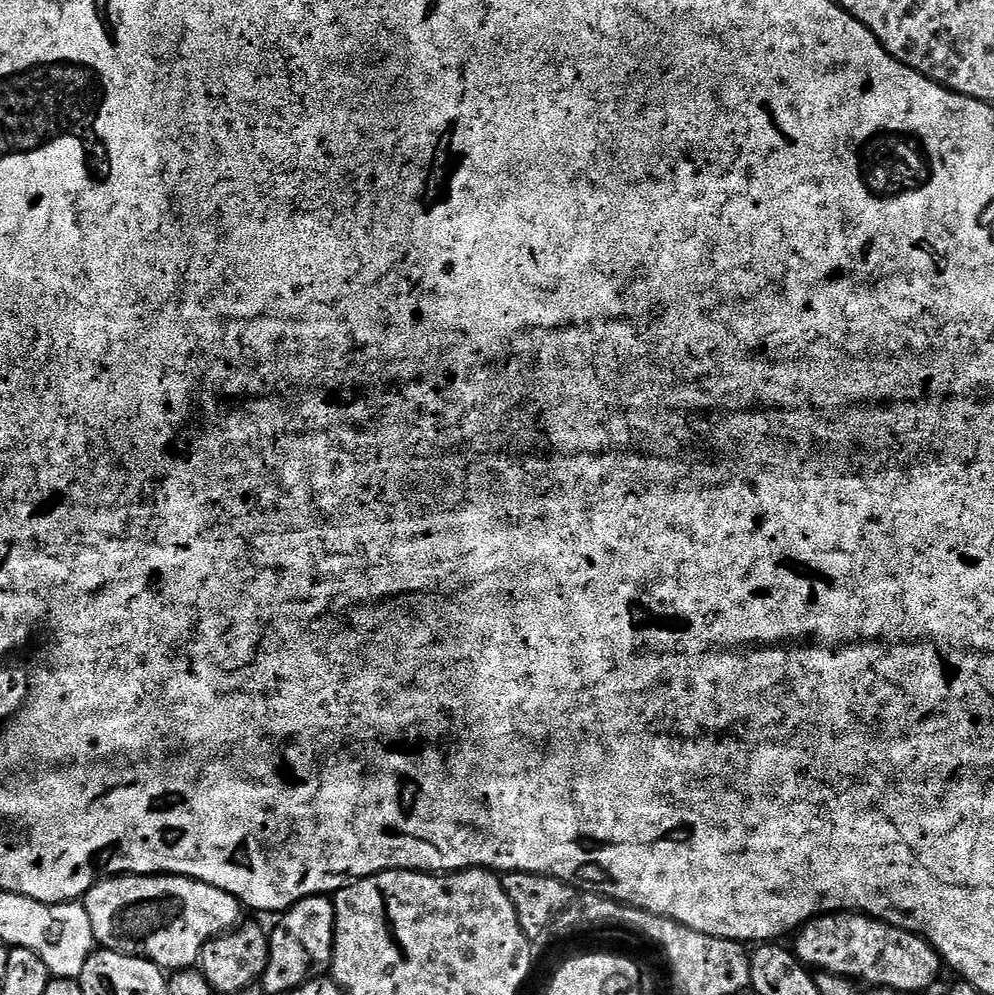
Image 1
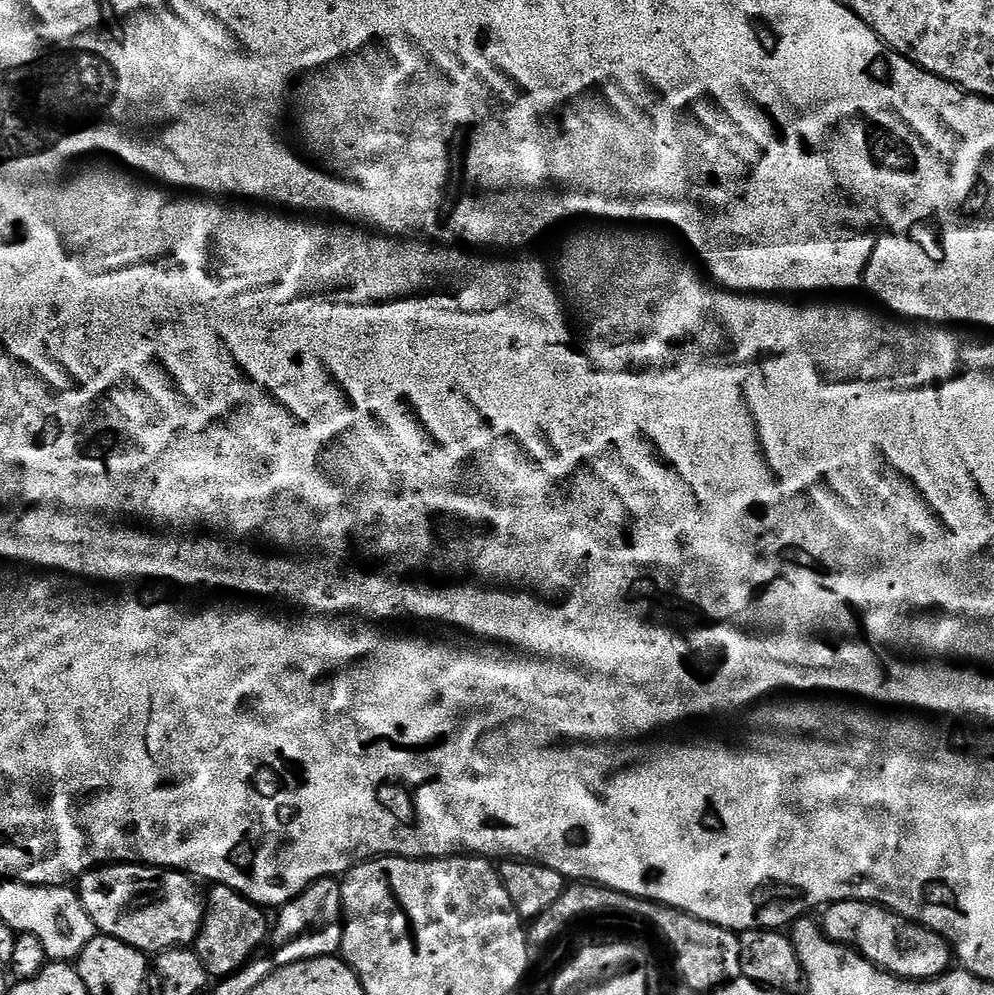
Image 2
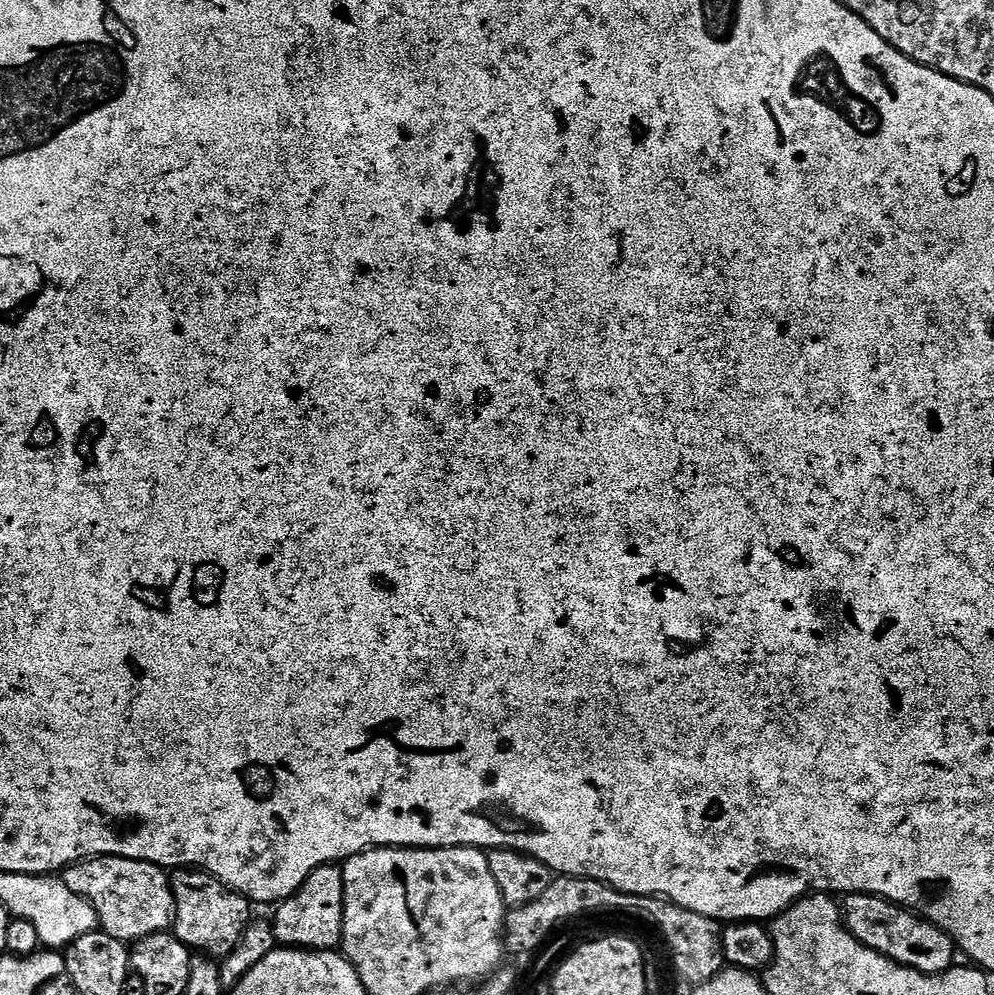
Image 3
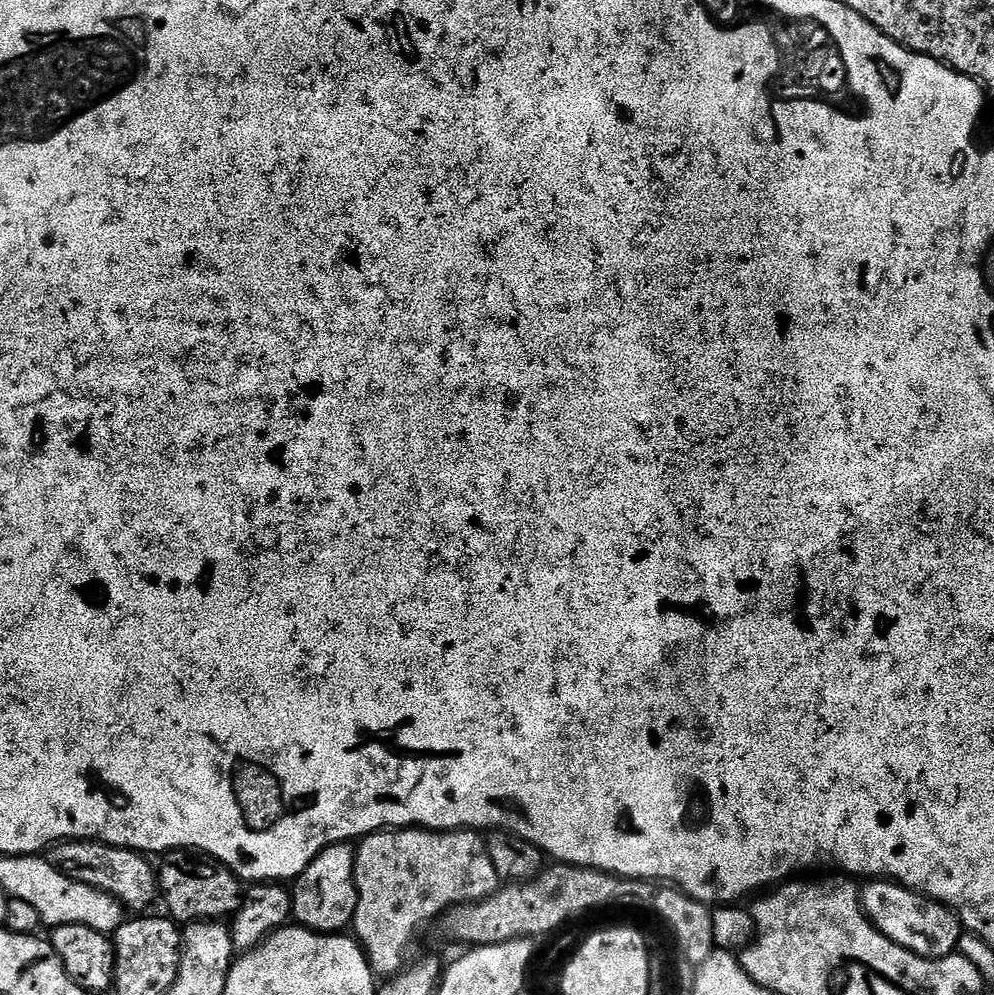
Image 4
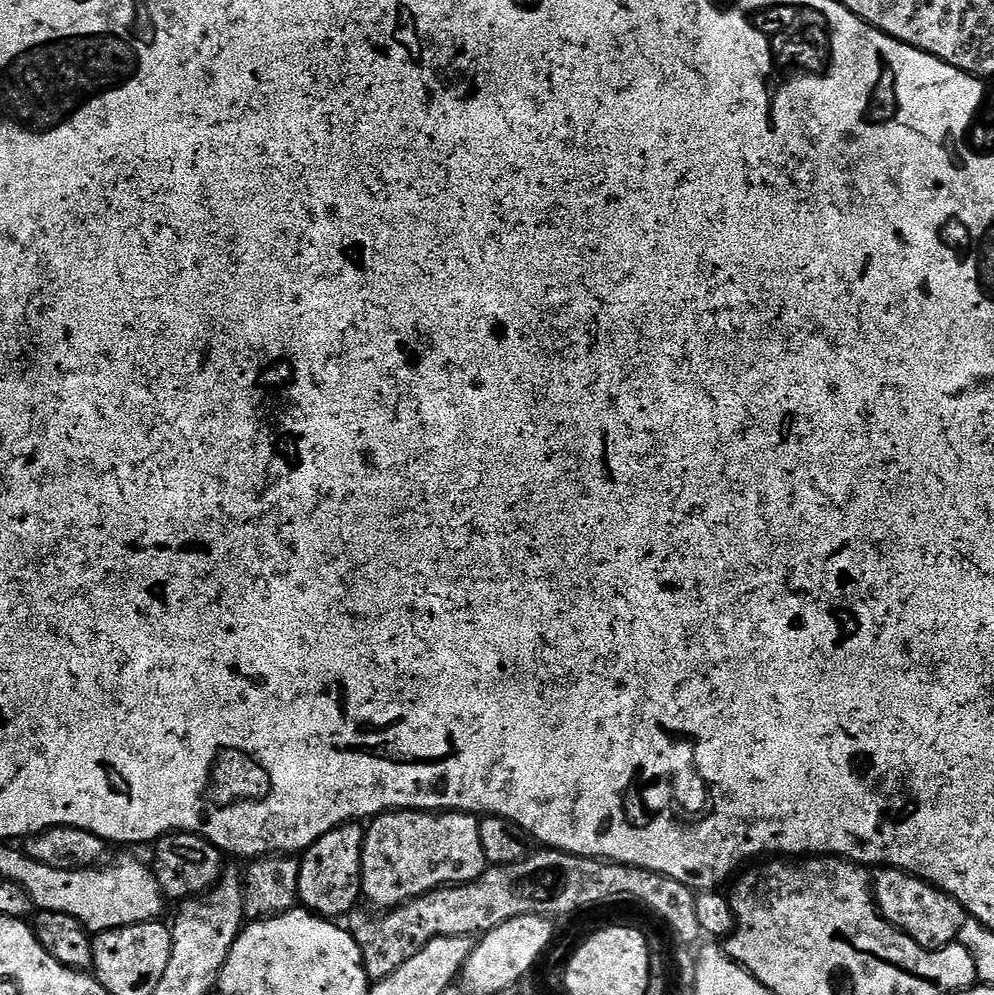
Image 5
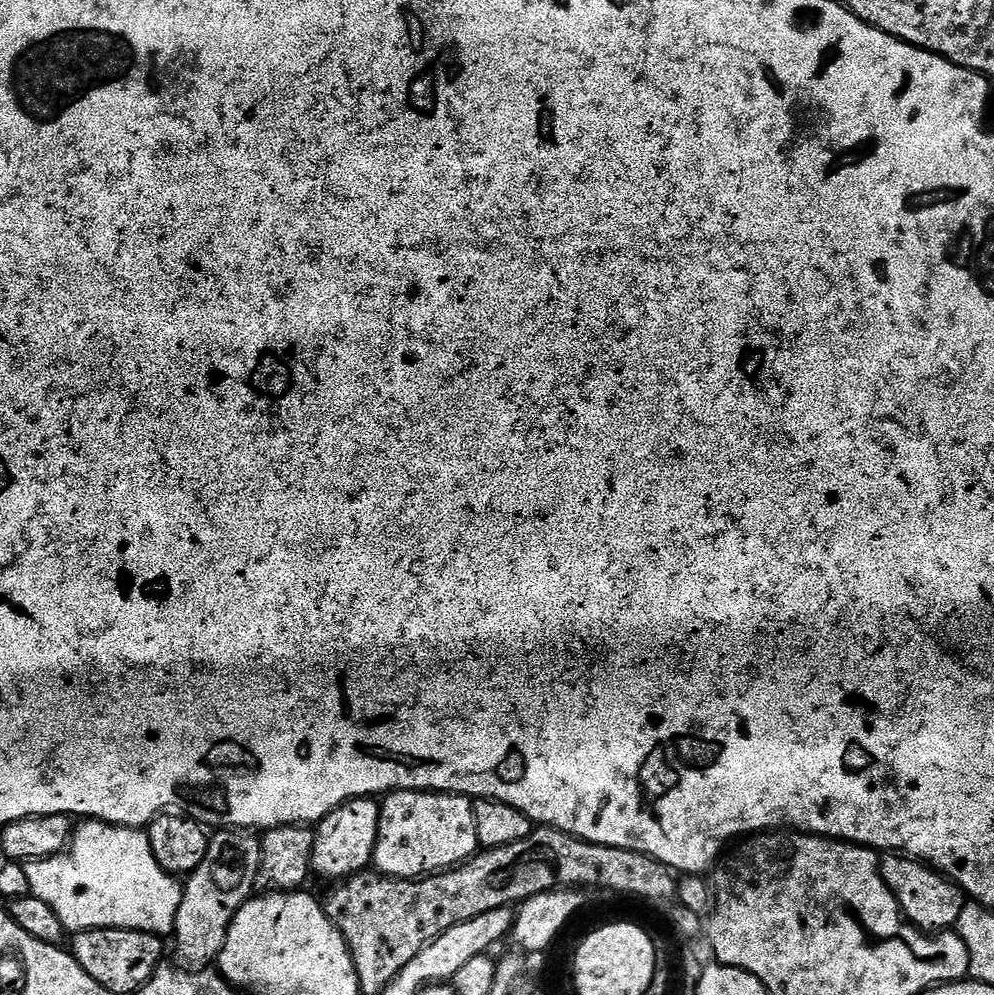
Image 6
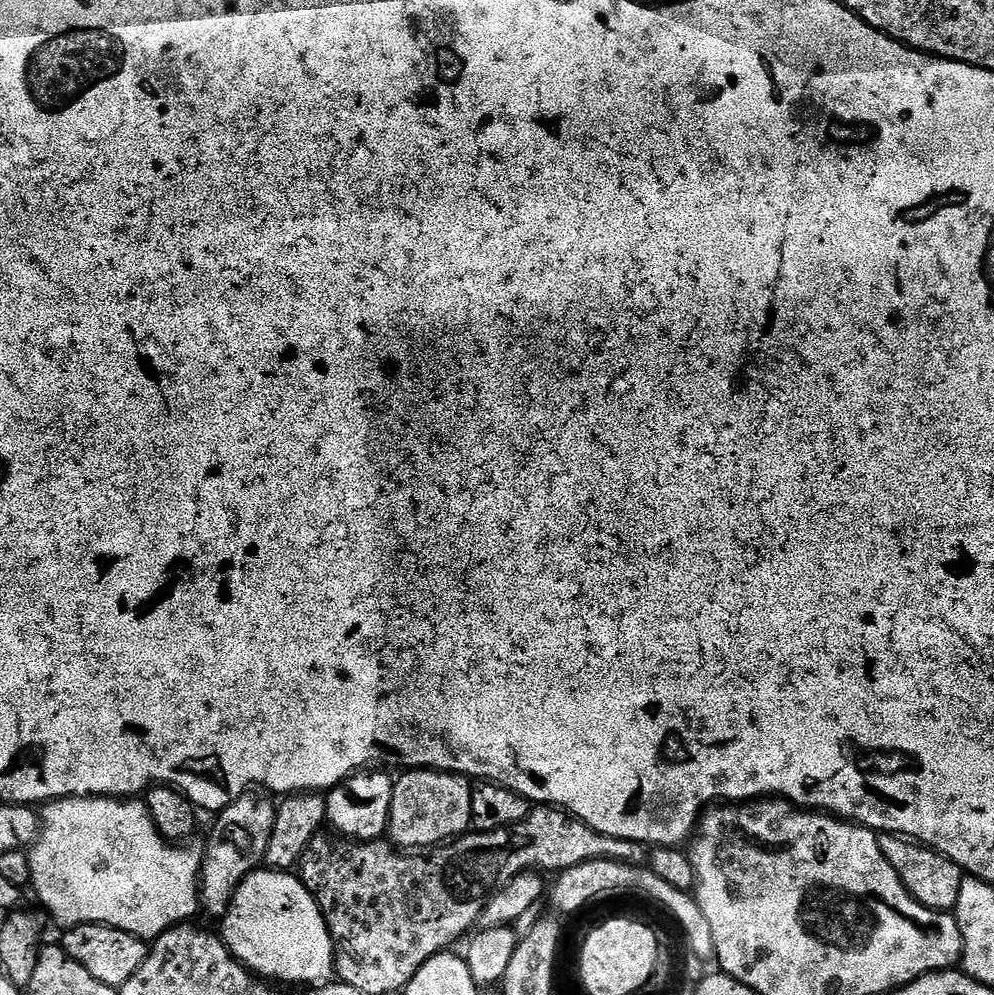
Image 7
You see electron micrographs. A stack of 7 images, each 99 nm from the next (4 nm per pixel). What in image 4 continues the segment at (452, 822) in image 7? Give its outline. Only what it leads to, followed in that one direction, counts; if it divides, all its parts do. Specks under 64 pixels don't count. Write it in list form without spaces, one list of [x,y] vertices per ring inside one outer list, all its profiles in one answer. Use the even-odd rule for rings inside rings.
[[[402,828],[372,832],[355,845],[355,850],[358,906],[351,927],[356,928],[354,936],[364,949],[368,965],[380,978],[391,978],[404,971],[416,935],[431,920],[439,921],[457,904],[475,904],[478,900],[493,896],[502,884],[498,870],[494,870],[494,862],[490,862],[487,839],[476,830],[431,832],[429,828]]]

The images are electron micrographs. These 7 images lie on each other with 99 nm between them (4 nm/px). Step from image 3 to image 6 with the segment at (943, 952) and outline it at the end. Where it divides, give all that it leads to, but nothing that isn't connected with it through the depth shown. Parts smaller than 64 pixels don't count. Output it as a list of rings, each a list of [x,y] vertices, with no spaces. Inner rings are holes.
[[[903,852],[883,853],[880,856],[880,873],[886,886],[890,886],[900,911],[911,924],[929,934],[955,929],[964,909],[966,897],[964,891],[954,881],[924,861],[905,856]]]

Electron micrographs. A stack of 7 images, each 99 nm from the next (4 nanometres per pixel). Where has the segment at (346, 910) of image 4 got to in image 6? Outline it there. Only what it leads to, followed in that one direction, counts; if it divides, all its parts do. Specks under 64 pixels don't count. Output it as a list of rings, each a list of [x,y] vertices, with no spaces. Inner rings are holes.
[[[363,796],[357,800],[347,800],[340,804],[330,814],[326,814],[315,825],[314,831],[314,854],[312,855],[312,871],[318,877],[331,882],[347,880],[349,876],[357,876],[359,872],[365,871],[373,863],[372,855],[378,842],[378,826],[380,825],[380,804],[375,799]]]

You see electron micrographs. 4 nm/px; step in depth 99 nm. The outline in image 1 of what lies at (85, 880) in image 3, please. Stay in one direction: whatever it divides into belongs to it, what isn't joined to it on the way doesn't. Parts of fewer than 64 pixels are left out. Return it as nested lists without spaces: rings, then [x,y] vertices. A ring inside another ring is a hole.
[[[110,876],[100,879],[97,884],[82,897],[86,914],[90,918],[93,941],[101,949],[137,956],[154,962],[165,970],[194,968],[200,963],[200,955],[215,936],[221,935],[239,925],[242,917],[242,905],[235,896],[192,880],[188,876]]]

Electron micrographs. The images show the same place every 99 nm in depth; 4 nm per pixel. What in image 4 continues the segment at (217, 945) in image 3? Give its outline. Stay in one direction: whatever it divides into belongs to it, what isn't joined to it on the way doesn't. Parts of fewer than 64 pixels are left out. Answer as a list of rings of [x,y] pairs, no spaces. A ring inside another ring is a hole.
[[[191,850],[169,852],[161,860],[164,861],[158,864],[158,892],[162,904],[164,900],[168,907],[167,915],[177,924],[187,926],[201,920],[220,922],[236,915],[240,909],[242,888],[235,874],[222,862]]]

